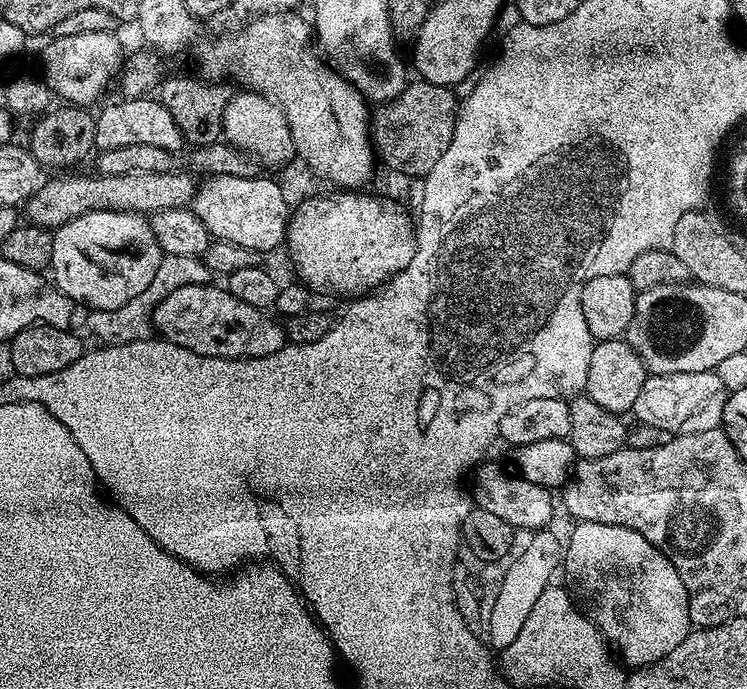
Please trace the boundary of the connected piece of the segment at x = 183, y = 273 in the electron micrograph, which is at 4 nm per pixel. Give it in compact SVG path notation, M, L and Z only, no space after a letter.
M182 254L161 255L158 262L158 271L142 294L130 298L126 306L118 306L118 310L106 310L105 312L89 311L88 328L97 336L101 345L125 344L135 340L151 340L154 336L154 325L152 323L152 312L166 298L166 294L174 294L182 286L202 286L211 284L214 273L204 265L203 259L198 256L183 256Z

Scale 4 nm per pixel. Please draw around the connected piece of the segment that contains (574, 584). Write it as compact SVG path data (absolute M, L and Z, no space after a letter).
M584 521L575 523L564 552L562 572L568 578L567 585L585 602L590 621L599 623L599 614L606 615L606 626L601 627L601 635L610 638L617 653L629 661L656 664L684 642L692 631L689 594L677 568L660 548L629 527Z

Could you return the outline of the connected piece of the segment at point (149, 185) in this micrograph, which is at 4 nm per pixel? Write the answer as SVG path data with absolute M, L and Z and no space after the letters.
M187 172L176 173L128 173L117 176L93 174L94 176L68 176L72 174L60 174L57 180L45 179L40 189L28 197L26 209L27 219L39 228L55 230L66 222L78 218L87 212L138 212L151 214L170 210L171 208L187 208L191 205L192 197L196 195L197 181Z

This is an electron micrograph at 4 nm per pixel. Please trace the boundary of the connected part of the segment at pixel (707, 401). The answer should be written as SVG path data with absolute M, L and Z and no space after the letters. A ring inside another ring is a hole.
M713 370L710 372L691 372L690 374L666 374L665 376L649 375L646 382L642 386L642 390L638 393L638 402L634 402L631 415L637 416L642 423L648 428L654 428L664 434L675 434L677 436L685 436L686 434L694 434L702 430L714 430L720 428L724 422L724 407L728 401L728 388L722 386L722 378L718 378L718 374ZM666 404L666 408L672 412L668 416L668 420L658 418L658 410L660 406Z

